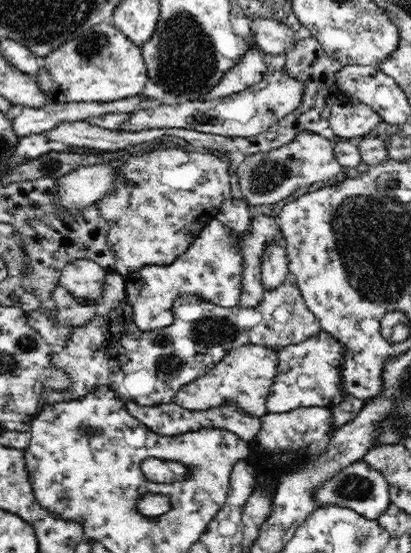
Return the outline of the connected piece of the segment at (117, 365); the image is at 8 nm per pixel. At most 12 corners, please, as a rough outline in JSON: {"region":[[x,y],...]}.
{"region":[[294,274],[250,308],[181,295],[174,322],[138,329],[124,296],[74,329],[44,404],[106,387],[142,406],[245,344],[323,329]]}

